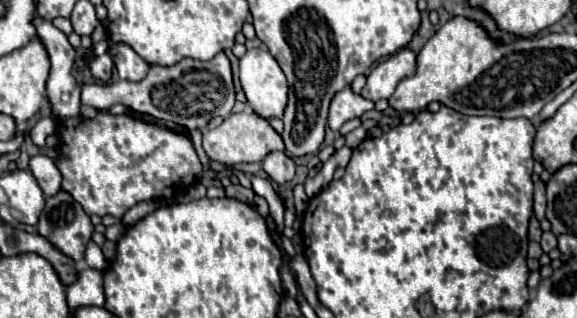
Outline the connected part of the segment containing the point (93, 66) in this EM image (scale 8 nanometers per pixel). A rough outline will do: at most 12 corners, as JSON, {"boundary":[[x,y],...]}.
{"boundary":[[109,54],[93,56],[91,74],[107,82],[111,78],[113,60]]}

